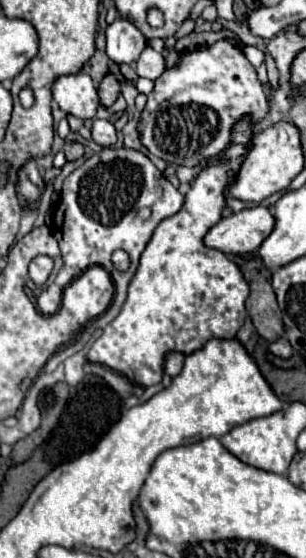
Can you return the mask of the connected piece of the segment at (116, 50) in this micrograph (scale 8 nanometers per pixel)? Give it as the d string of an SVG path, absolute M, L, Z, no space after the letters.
M117 16L113 24L107 28L107 56L115 64L131 64L139 60L141 52L145 50L147 40L145 36L127 20Z

